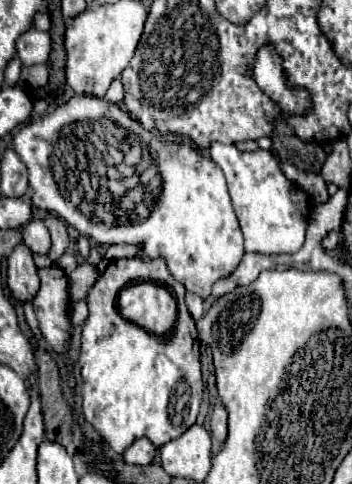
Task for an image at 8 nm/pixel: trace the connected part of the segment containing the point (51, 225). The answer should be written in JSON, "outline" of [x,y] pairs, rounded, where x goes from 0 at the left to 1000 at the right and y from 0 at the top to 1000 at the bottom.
{"outline":[[[159,446],[125,450],[125,463],[142,475],[142,492],[148,492],[148,508],[142,508],[136,533],[148,541],[159,541],[182,525],[182,517],[193,512],[193,475],[188,475],[188,463]]]}

